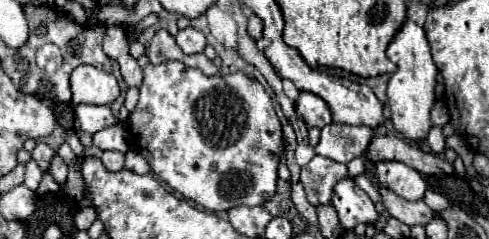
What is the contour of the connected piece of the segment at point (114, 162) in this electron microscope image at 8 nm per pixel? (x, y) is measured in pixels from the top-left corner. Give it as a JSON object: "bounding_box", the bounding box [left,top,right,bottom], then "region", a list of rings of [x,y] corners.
{"bounding_box":[102,150,124,172],"region":[[[106,150],[102,154],[102,164],[106,170],[110,172],[118,172],[124,168],[124,154],[122,152],[112,152],[112,150]]]}

